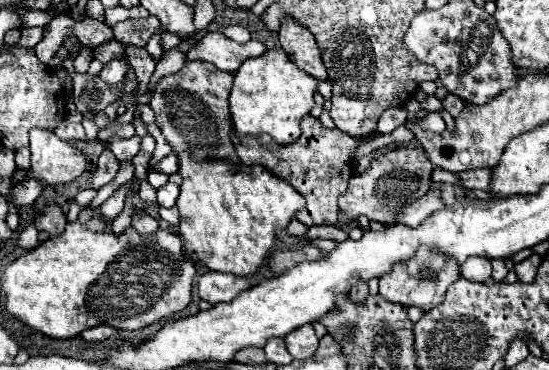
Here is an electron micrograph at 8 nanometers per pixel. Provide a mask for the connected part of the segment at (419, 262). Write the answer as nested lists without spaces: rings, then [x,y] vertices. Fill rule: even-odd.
[[[420,246],[409,263],[399,263],[393,267],[393,271],[389,271],[389,275],[383,275],[379,279],[379,293],[393,303],[401,303],[405,307],[415,305],[423,311],[429,311],[443,303],[445,291],[459,279],[459,275],[459,267],[453,263],[453,259],[445,259],[445,255],[433,255],[433,251]]]

